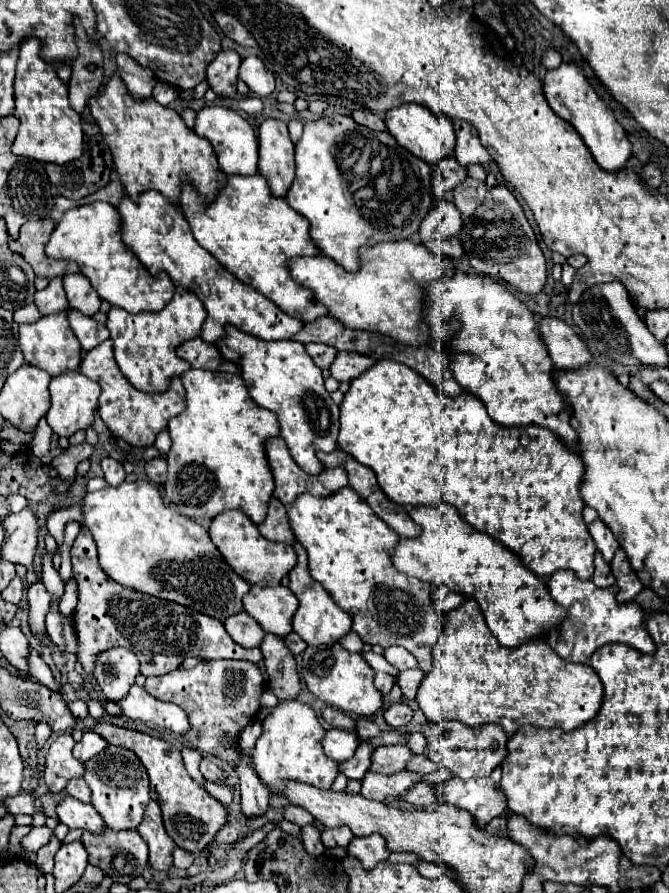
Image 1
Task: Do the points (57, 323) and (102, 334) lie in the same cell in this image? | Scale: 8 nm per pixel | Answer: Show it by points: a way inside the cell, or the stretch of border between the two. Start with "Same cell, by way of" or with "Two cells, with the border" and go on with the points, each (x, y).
Two cells, with the border (67, 312), (71, 329), (73, 329), (73, 333), (75, 333), (75, 337), (77, 337), (77, 339), (79, 340), (79, 343), (81, 344), (82, 348)

